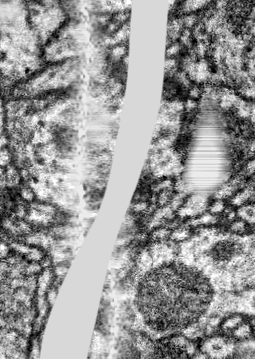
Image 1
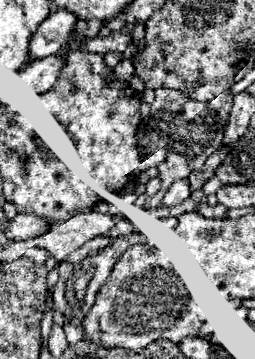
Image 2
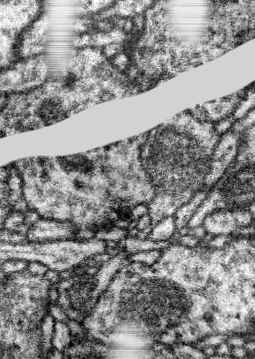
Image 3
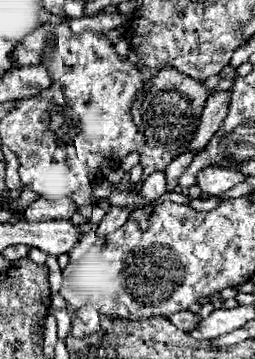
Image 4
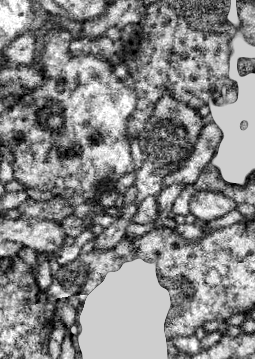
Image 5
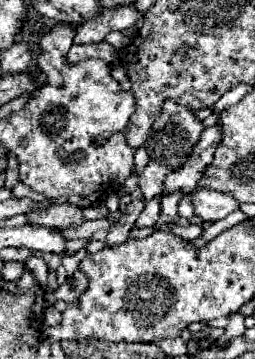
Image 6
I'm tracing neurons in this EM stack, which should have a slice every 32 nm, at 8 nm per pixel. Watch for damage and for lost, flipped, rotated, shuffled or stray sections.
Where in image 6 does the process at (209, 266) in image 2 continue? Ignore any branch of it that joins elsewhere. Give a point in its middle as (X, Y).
(151, 289)

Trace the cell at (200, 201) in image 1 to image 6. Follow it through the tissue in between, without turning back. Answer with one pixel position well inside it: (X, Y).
(151, 215)

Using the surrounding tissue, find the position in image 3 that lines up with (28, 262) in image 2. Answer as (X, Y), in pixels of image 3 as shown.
(30, 272)

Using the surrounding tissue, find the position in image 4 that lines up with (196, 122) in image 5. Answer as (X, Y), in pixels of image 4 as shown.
(198, 96)

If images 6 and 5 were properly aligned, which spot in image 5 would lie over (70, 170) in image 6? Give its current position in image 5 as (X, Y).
(66, 166)

